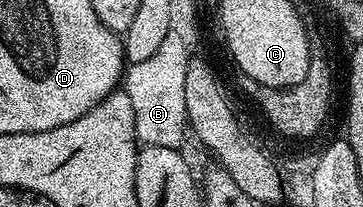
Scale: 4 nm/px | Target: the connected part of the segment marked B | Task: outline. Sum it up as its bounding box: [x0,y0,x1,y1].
[123,34,191,149]

